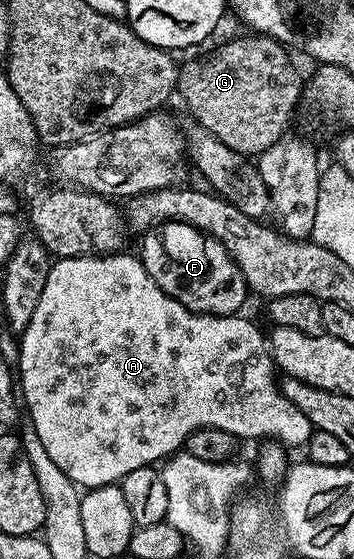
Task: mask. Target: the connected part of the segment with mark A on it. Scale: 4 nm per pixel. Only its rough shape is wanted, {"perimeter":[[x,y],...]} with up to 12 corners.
{"perimeter":[[57,259],[20,398],[79,488],[200,428],[305,447],[268,338]]}

